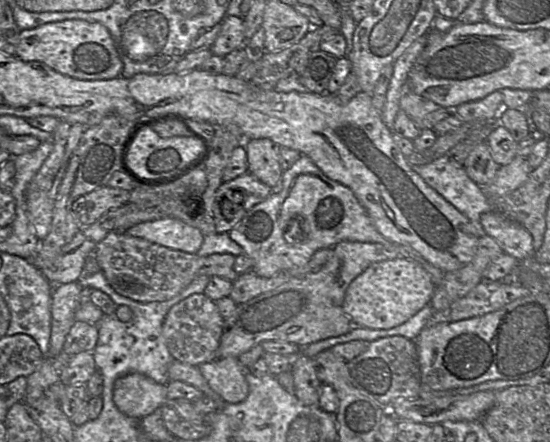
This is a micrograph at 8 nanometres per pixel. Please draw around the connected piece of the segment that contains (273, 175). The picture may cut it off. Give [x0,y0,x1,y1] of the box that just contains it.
[242,138,283,189]

